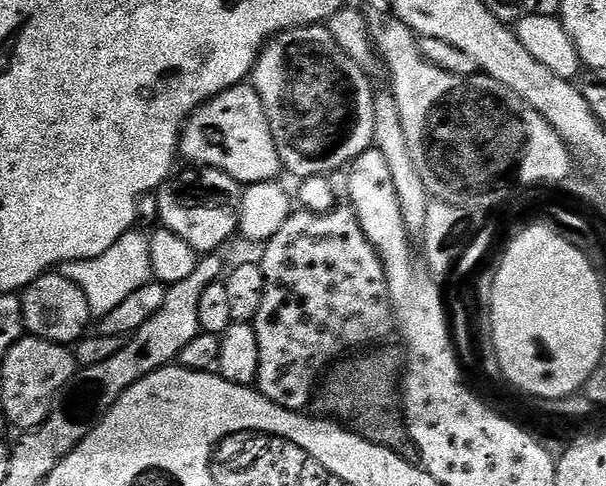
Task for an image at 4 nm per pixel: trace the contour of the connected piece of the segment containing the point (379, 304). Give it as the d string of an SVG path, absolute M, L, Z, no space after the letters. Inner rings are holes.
M336 207L328 213L311 213L308 209L300 208L298 211L292 212L289 219L285 219L281 231L277 231L277 235L273 235L273 239L269 239L262 246L262 249L263 258L261 258L261 264L265 275L265 299L261 299L261 311L257 311L253 322L257 337L257 347L260 351L257 388L273 403L277 403L286 409L303 411L312 404L317 382L328 366L352 351L359 351L364 347L371 347L376 343L382 342L387 339L382 339L382 337L389 336L396 328L395 311L391 308L391 296L389 295L389 283L387 282L387 268L383 266L383 258L379 250L375 248L373 243L369 243L365 231L361 231L361 223L357 219L354 209L350 207L344 207L344 209Z

